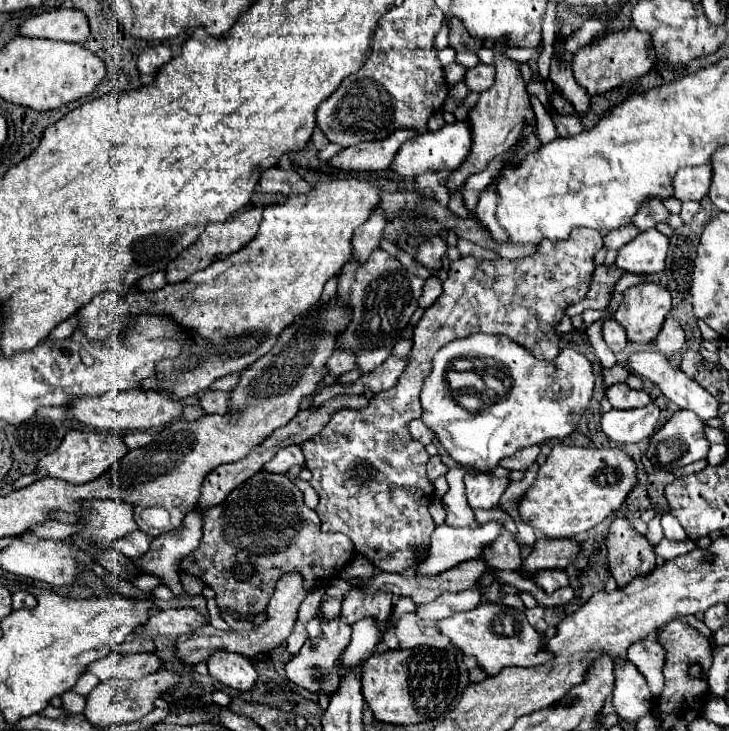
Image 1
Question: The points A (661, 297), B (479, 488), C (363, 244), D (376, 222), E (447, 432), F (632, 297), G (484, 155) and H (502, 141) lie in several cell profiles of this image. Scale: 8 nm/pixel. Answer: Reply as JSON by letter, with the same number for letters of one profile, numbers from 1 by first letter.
{"A":1,"B":2,"C":3,"D":3,"E":4,"F":1,"G":5,"H":5}

